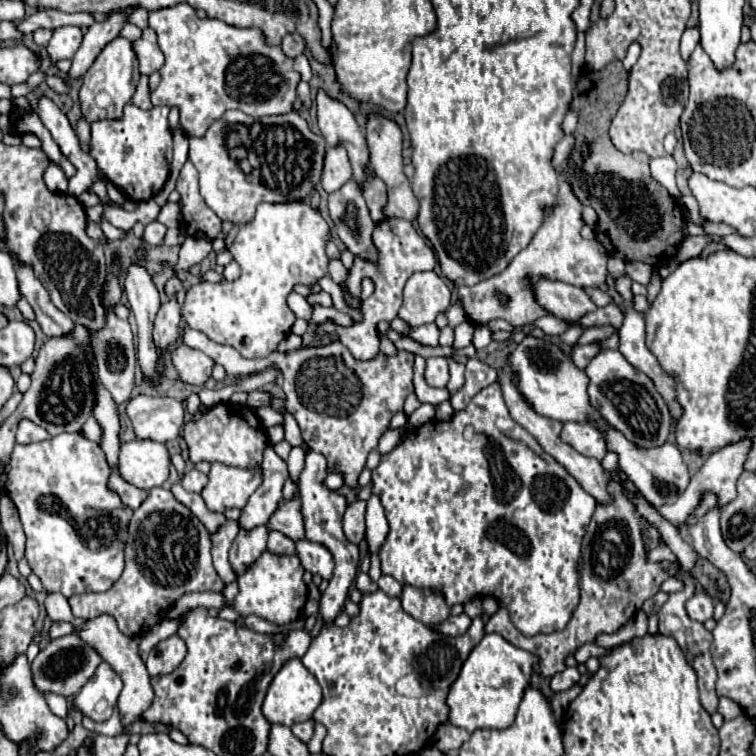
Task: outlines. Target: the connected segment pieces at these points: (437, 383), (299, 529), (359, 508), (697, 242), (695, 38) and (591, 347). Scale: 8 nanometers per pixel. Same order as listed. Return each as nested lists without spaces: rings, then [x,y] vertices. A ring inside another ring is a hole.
[[[427,358],[425,380],[433,388],[445,388],[449,382],[449,368],[445,358]]]
[[[295,492],[291,500],[281,500],[275,514],[271,514],[267,522],[267,530],[279,530],[281,534],[287,534],[293,542],[299,538],[305,538],[305,526],[303,526],[303,514],[301,514],[301,496]]]
[[[357,500],[347,506],[343,516],[343,528],[349,542],[359,544],[365,538],[365,500]]]
[[[706,235],[688,236],[687,240],[679,245],[677,260],[679,260],[679,262],[685,262],[685,260],[689,260],[689,258],[699,256],[699,252],[703,251],[703,246],[705,246],[707,242],[709,242],[709,237]]]
[[[687,28],[683,38],[681,38],[681,56],[687,62],[691,56],[691,50],[699,44],[699,30],[697,28]]]
[[[593,342],[593,344],[587,344],[587,346],[575,346],[573,348],[573,352],[571,352],[571,358],[573,358],[573,362],[575,362],[575,366],[577,368],[585,368],[587,366],[587,362],[591,360],[591,358],[595,358],[595,354],[599,354],[603,348],[597,344],[597,342]]]

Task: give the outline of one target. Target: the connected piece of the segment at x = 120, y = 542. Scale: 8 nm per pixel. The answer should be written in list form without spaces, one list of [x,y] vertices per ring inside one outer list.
[[[65,432],[37,444],[15,444],[7,494],[15,502],[27,534],[25,558],[47,592],[59,592],[65,598],[85,592],[105,592],[121,576],[131,510],[107,488],[109,474],[111,468],[101,446],[83,438],[79,432]]]

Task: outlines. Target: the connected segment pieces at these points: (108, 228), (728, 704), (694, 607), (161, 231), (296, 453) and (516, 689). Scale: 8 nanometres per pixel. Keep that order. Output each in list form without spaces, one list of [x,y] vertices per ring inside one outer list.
[[[101,216],[101,230],[103,230],[103,234],[105,234],[109,240],[119,240],[119,238],[123,238],[123,234],[125,234],[125,232],[121,232],[121,228],[115,228],[113,224],[109,224],[103,216]]]
[[[721,698],[719,700],[719,714],[725,718],[725,720],[731,720],[731,718],[737,718],[741,714],[741,706],[729,698]]]
[[[697,592],[693,598],[687,600],[687,614],[691,620],[705,622],[707,618],[713,618],[713,602],[707,594]]]
[[[151,222],[149,226],[145,226],[145,242],[153,244],[153,246],[163,246],[163,238],[167,234],[167,228],[159,222]]]
[[[303,446],[301,448],[293,448],[289,458],[287,458],[287,470],[289,470],[289,478],[297,484],[299,480],[299,474],[303,470],[303,464],[305,464],[305,452],[303,452]]]
[[[485,634],[483,640],[473,648],[467,662],[463,664],[457,680],[453,682],[447,704],[451,708],[449,722],[453,726],[465,728],[467,732],[475,730],[503,730],[509,728],[515,720],[517,706],[523,698],[525,688],[531,682],[533,666],[539,658],[523,648],[513,646],[499,634]]]

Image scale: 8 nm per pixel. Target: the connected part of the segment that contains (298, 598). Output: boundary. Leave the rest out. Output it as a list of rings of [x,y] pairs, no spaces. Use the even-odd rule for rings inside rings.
[[[263,552],[261,558],[239,576],[239,594],[231,602],[233,610],[241,616],[255,614],[275,626],[289,624],[303,614],[303,606],[307,602],[307,586],[303,582],[303,566],[297,556],[275,556],[271,552]]]

